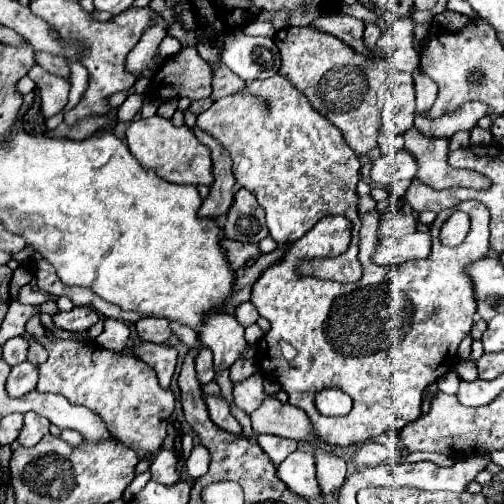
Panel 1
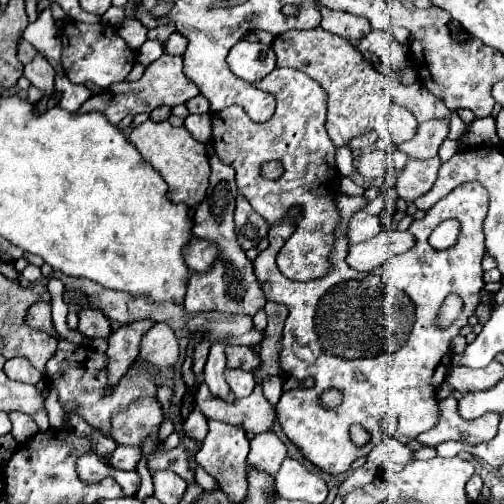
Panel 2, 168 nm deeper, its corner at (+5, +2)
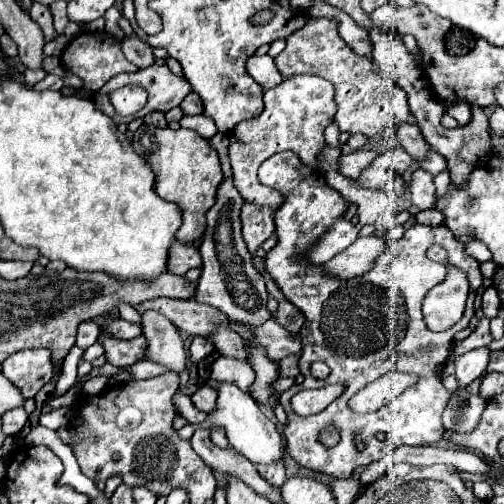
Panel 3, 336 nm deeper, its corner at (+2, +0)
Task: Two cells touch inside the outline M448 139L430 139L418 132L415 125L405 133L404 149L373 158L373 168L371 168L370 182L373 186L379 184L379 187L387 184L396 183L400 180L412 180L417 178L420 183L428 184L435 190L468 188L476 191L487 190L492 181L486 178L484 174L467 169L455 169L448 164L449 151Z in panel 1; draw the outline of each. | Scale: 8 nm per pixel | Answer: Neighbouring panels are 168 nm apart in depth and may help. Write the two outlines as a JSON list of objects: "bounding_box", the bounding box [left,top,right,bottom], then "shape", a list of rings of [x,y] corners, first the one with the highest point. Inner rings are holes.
[{"bounding_box":[404,125,492,191],"shape":[[[415,125],[405,133],[404,149],[409,150],[418,162],[418,169],[415,178],[420,183],[428,184],[435,190],[453,189],[453,188],[468,188],[476,191],[487,190],[492,181],[486,178],[484,174],[474,172],[467,169],[455,169],[451,164],[448,164],[448,153],[450,153],[448,139],[430,139],[429,136],[424,136],[418,132]]]},{"bounding_box":[370,149,418,187],"shape":[[[402,149],[387,156],[373,158],[370,182],[379,187],[396,183],[400,180],[412,180],[418,169],[418,162],[409,150]]]}]

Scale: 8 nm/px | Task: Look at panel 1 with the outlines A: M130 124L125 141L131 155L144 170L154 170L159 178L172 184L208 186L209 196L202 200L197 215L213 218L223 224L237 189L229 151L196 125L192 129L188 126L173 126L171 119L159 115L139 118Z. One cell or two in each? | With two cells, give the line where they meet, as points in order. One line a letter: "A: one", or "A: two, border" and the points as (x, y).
A: two, border (192, 128), (194, 135), (209, 151), (212, 174), (212, 181), (209, 186)

